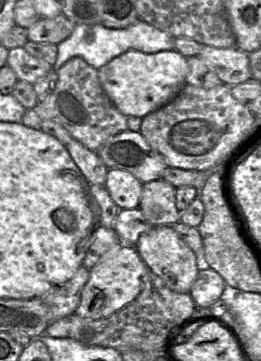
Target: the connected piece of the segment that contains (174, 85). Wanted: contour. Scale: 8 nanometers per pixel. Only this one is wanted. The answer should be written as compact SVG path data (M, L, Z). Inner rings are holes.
M130 49L98 69L101 86L115 107L126 117L144 117L172 100L186 84L187 58L177 50L144 53Z

